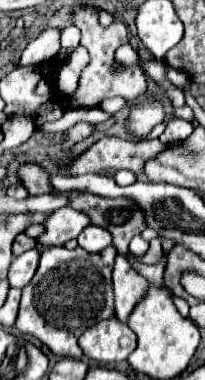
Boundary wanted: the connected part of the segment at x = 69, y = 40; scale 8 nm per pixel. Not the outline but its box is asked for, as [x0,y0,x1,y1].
[60,25,80,49]

